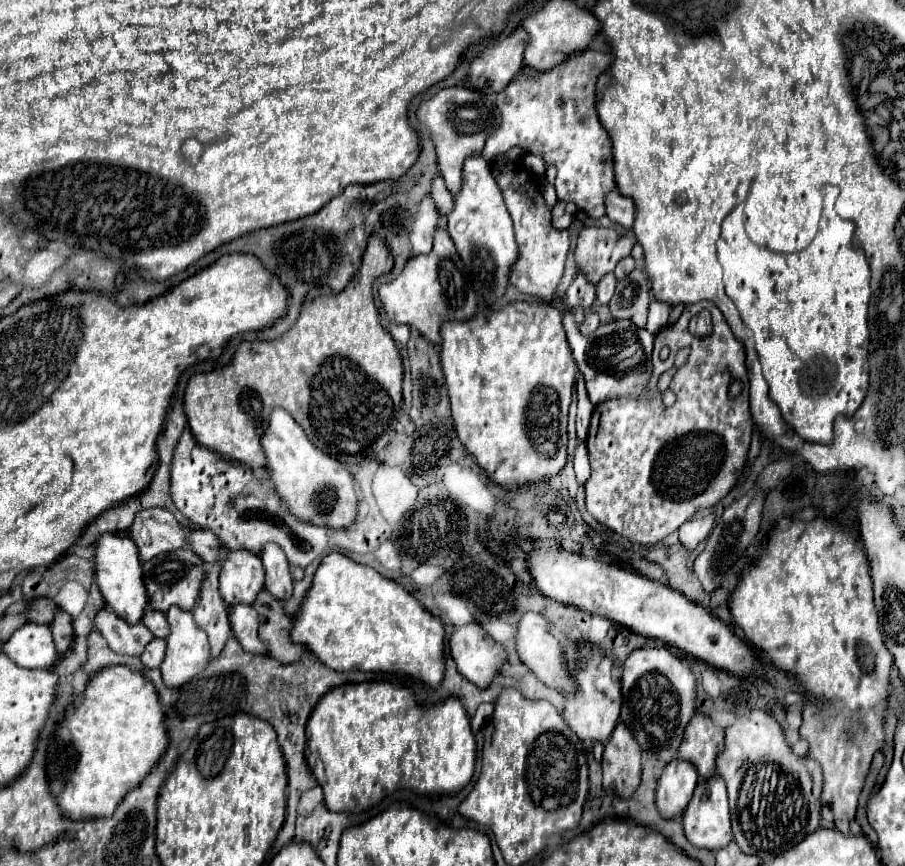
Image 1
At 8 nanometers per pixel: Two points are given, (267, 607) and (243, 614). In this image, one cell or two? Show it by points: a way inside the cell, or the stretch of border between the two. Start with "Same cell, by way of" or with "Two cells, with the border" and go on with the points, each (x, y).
Two cells, with the border (252, 604), (252, 607), (257, 611), (258, 614), (259, 638), (265, 643), (265, 646), (267, 646), (266, 654)

